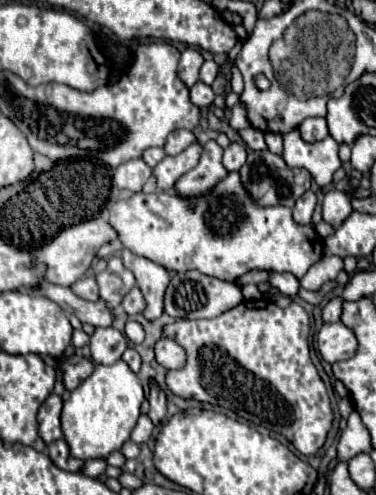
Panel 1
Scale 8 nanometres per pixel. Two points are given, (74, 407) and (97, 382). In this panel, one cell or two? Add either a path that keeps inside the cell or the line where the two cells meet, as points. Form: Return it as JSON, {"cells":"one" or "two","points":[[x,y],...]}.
{"cells":"one","points":[[100,396]]}

